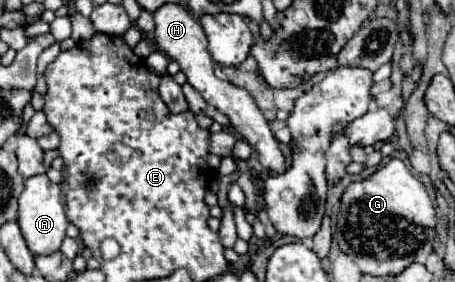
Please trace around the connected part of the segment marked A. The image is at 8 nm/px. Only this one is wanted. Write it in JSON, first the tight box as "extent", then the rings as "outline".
{"extent":[17,175,69,255],"outline":[[[33,175],[25,179],[25,189],[19,197],[17,223],[33,255],[49,255],[51,251],[57,251],[61,247],[61,241],[65,239],[65,229],[69,225],[65,217],[65,205],[61,201],[61,187],[51,183],[47,175]]]}

